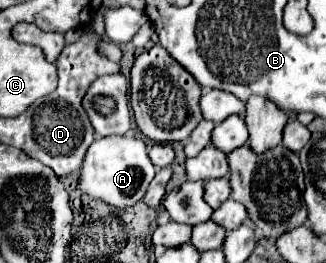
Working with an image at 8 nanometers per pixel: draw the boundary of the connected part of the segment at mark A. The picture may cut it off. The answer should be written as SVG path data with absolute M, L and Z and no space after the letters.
M107 136L107 138L97 138L89 146L77 184L83 194L95 200L107 202L115 208L129 208L143 198L153 176L155 176L155 166L147 156L147 146L141 138Z

